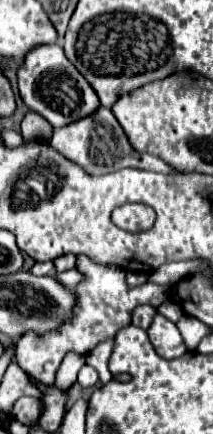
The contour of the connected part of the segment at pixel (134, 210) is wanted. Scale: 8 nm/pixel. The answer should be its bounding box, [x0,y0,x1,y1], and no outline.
[113,204,155,232]

